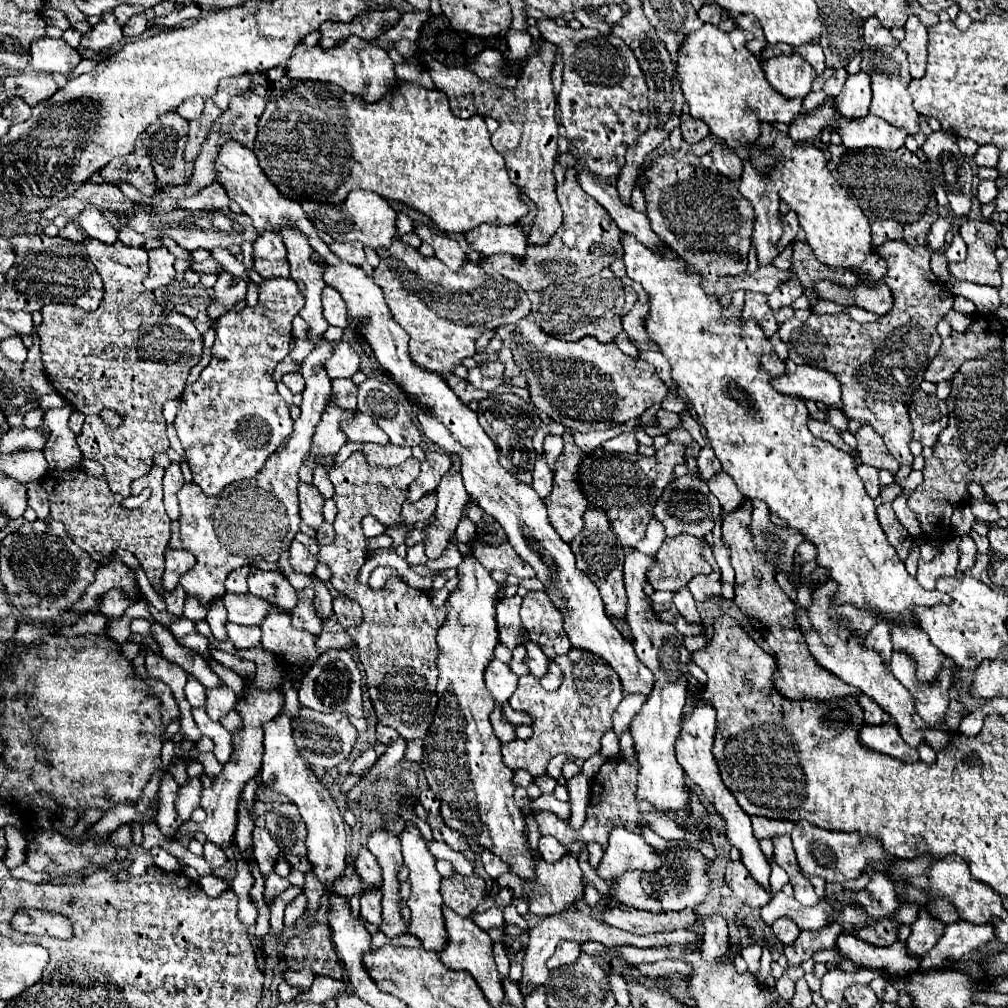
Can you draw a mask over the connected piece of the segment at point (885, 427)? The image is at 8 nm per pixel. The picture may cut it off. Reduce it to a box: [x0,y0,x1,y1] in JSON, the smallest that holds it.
[777,240,953,466]

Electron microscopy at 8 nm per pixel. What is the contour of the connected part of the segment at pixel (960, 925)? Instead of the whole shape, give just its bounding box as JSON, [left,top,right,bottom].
[923,922,995,966]

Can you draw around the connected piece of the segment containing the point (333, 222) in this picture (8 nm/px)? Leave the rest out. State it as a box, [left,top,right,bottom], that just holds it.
[303,190,397,248]

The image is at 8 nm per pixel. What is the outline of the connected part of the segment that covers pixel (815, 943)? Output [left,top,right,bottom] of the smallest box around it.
[783,924,843,964]

